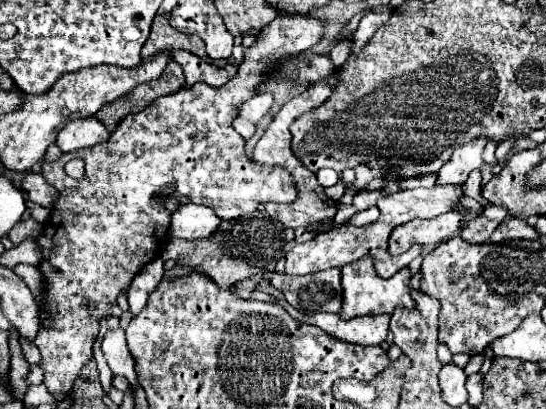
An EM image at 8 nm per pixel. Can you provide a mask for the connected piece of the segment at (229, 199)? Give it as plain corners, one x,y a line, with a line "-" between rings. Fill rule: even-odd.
278,17
258,33
258,41
244,51
244,61
238,73
220,89
208,87
206,83
196,83
170,95
162,95
156,99
156,103
152,103
152,107
124,117
106,143
78,149
74,153
62,153
56,161
44,163
42,177
58,191
58,201
56,209
50,211
48,221
36,239
42,251
38,269
42,277
46,277
46,305
50,309
50,325
40,325
34,345
40,349
40,367
46,373
44,385
50,393
70,393
78,371
86,361
92,359
92,343
98,335
100,321
112,315
112,305
116,305
120,293
128,291
134,275
146,263
162,255
162,247
166,247
170,241
170,213
174,213
178,205
196,203
214,209
220,219
238,219
248,217
268,201
296,201
294,177
290,177
290,173
286,173
282,167
260,165
252,161
244,151
246,141
234,129
232,121
238,117
238,107
252,99
260,85
264,85
262,77
266,77
266,69
274,69
274,65
282,65
282,61
288,61
290,57
296,57
318,43
322,29
324,23
314,17
-
72,157
80,157
84,161
84,179
72,179
64,173
64,165

